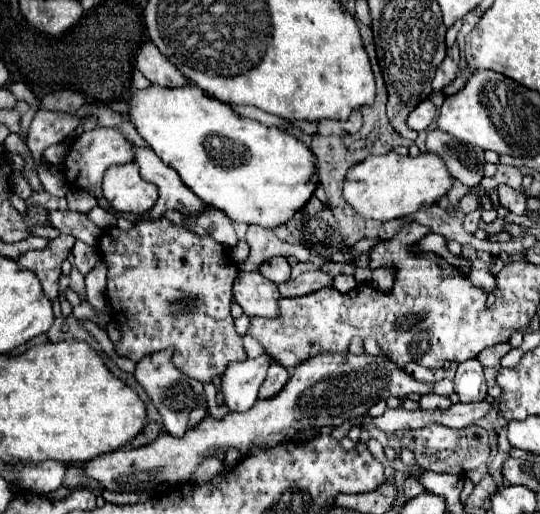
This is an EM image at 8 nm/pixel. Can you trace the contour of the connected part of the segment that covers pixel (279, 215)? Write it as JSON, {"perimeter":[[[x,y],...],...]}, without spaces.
{"perimeter":[[[152,85],[150,89],[144,89],[144,91],[138,91],[132,101],[130,101],[130,117],[132,117],[132,123],[136,125],[138,133],[144,137],[144,141],[150,145],[150,149],[154,149],[154,153],[166,163],[170,165],[172,169],[178,171],[178,175],[182,177],[182,181],[202,199],[206,201],[208,205],[224,211],[232,221],[240,221],[240,223],[248,223],[248,225],[260,225],[260,227],[266,227],[266,229],[276,229],[284,223],[288,223],[296,211],[300,211],[314,195],[316,187],[318,187],[318,163],[316,163],[316,155],[304,145],[304,141],[296,139],[294,135],[290,135],[288,131],[282,131],[278,127],[266,127],[262,125],[260,121],[254,121],[254,119],[246,119],[246,117],[240,117],[238,113],[234,113],[234,109],[210,95],[206,95],[200,87],[196,85],[184,85],[184,87],[176,87],[176,89],[170,89],[170,87],[158,87],[158,85]]]}

